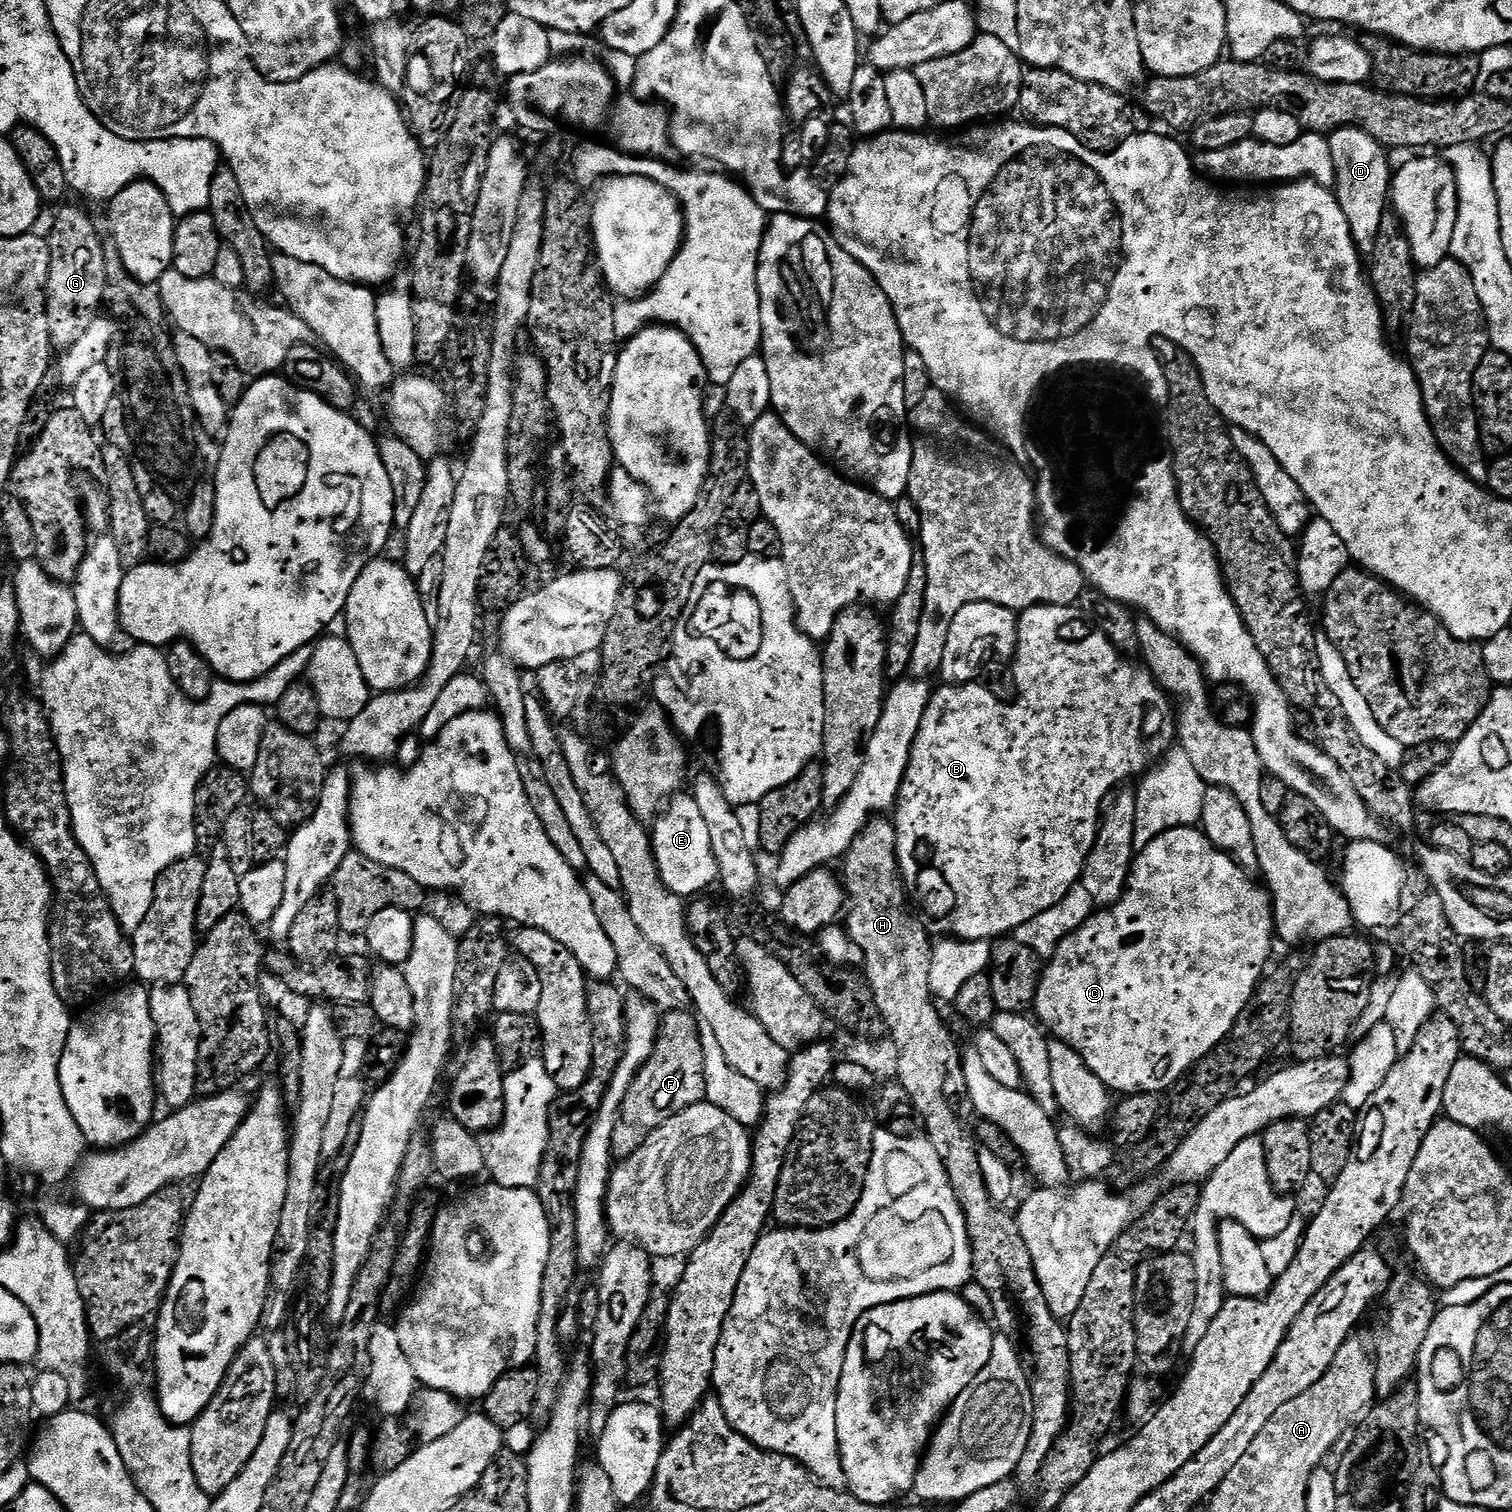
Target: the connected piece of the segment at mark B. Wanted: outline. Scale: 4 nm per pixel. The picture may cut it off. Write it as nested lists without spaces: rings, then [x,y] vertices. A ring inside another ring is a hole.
[[[1039,604],[1024,609],[1019,613],[1018,620],[1024,627],[1021,627],[1018,634],[1016,655],[1010,664],[1018,694],[1016,701],[1013,704],[1003,704],[990,689],[983,688],[980,682],[940,686],[940,689],[937,687],[922,714],[922,726],[918,726],[918,738],[914,738],[908,769],[900,787],[900,796],[896,799],[896,849],[900,872],[904,875],[904,886],[908,889],[911,903],[923,913],[926,920],[928,915],[927,923],[931,931],[940,932],[936,934],[943,934],[948,938],[992,942],[1015,933],[1018,926],[1030,922],[1030,918],[1042,914],[1042,910],[1050,910],[1050,906],[1059,902],[1081,879],[1084,863],[1096,841],[1102,809],[1113,795],[1112,788],[1119,789],[1119,784],[1131,776],[1144,776],[1164,756],[1166,750],[1173,747],[1177,739],[1173,701],[1157,684],[1152,673],[1143,666],[1135,668],[1128,661],[1131,659],[1114,647],[1103,630],[1096,627],[1079,607]],[[1038,705],[1044,706],[1043,712],[1037,710]]]

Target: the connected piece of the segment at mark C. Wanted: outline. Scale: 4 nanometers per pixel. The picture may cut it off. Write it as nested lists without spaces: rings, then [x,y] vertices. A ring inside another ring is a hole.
[[[1199,827],[1170,829],[1154,838],[1145,849],[1137,851],[1132,861],[1132,872],[1128,875],[1128,887],[1120,895],[1120,901],[1103,910],[1093,911],[1092,917],[1080,929],[1068,935],[1047,961],[1040,977],[1034,1009],[1039,1023],[1055,1039],[1069,1044],[1113,1093],[1167,1093],[1173,1084],[1195,1068],[1202,1057],[1210,1054],[1210,1050],[1214,1050],[1222,1038],[1226,1038],[1265,975],[1264,967],[1268,964],[1268,955],[1272,952],[1272,940],[1274,941],[1272,898],[1252,879],[1231,856],[1214,847]]]

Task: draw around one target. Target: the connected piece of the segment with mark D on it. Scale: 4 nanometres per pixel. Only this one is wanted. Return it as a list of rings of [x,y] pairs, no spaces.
[[[1335,128],[1328,136],[1328,145],[1334,158],[1336,201],[1342,206],[1342,214],[1346,214],[1346,222],[1350,222],[1356,249],[1361,257],[1371,257],[1382,218],[1390,206],[1394,168],[1388,165],[1389,153],[1364,128]]]

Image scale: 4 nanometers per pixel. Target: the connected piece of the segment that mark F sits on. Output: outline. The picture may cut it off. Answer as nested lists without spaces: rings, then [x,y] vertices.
[[[688,1010],[665,1011],[660,1030],[656,1033],[652,1057],[637,1072],[620,1107],[612,1135],[613,1157],[617,1161],[629,1160],[654,1129],[661,1128],[666,1121],[674,1118],[674,1114],[701,1103],[706,1096],[706,1086],[704,1047],[700,1041],[697,1017]]]

